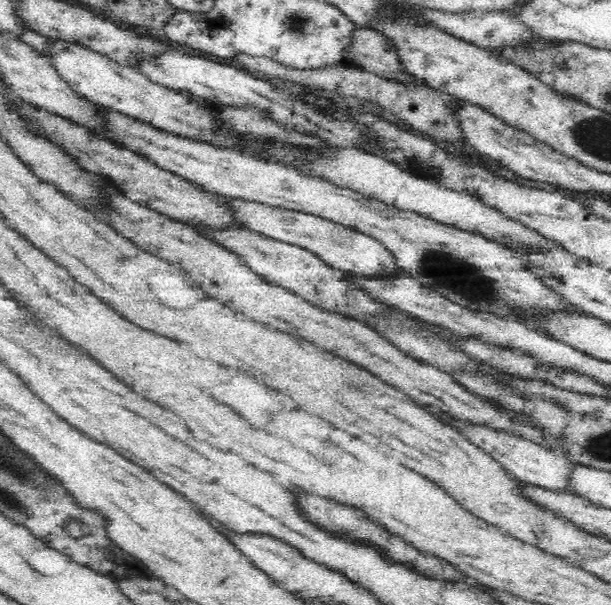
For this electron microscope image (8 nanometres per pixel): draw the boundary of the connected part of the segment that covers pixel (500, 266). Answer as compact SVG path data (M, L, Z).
M96 105L96 112L102 116L99 134L119 147L145 157L161 170L183 177L211 195L287 207L348 226L361 234L367 233L367 236L387 247L399 269L461 306L495 313L500 317L512 317L515 305L523 309L525 315L545 307L583 313L574 306L566 306L558 294L529 272L521 255L481 234L443 224L415 211L403 210L391 203L363 196L355 190L336 186L327 179L305 174L287 162L271 162L237 149L173 134L111 107Z

